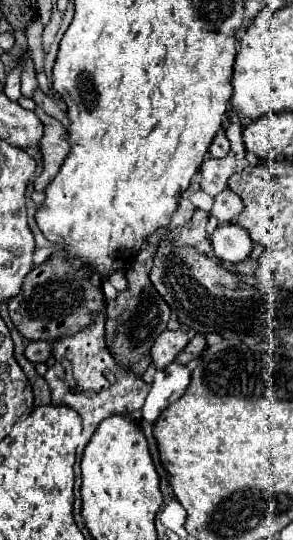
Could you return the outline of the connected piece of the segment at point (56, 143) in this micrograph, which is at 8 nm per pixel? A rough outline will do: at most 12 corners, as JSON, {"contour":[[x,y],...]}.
{"contour":[[35,109],[45,125],[41,139],[43,173],[35,191],[45,191],[71,151],[61,121]]}

